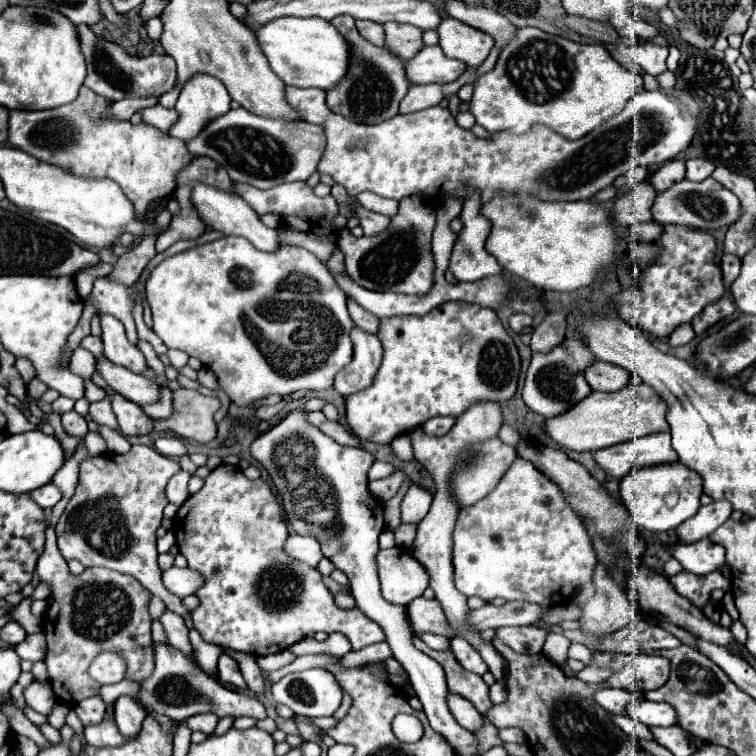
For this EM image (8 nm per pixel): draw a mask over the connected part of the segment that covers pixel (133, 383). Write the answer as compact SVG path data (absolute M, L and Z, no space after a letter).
M106 358L98 362L98 372L114 392L138 406L156 404L160 400L160 386L142 374L134 374L122 366L114 366Z

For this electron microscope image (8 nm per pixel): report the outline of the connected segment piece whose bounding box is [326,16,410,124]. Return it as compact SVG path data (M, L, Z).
M336 16L332 20L332 24L352 44L352 64L350 64L350 70L344 76L344 80L336 88L326 92L328 108L334 114L342 114L358 124L378 124L384 118L396 116L398 104L410 88L410 82L406 78L406 72L404 72L404 66L400 64L400 60L396 56L392 56L390 50L378 48L378 46L366 42L358 34L352 16Z

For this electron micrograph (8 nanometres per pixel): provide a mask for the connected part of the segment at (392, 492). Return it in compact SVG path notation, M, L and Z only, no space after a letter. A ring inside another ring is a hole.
M398 470L398 472L394 472L394 474L388 476L388 478L374 480L374 482L370 484L370 490L372 490L372 494L374 494L376 498L380 498L380 500L386 502L386 500L390 500L392 496L396 496L396 492L400 490L404 478L406 478L406 474Z

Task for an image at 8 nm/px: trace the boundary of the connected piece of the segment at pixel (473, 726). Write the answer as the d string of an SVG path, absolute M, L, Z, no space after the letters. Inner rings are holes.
M448 692L446 704L448 704L448 710L452 712L452 716L456 718L456 722L458 722L462 728L474 732L474 730L478 730L478 728L482 726L482 720L484 720L482 714L476 712L476 708L474 708L468 700L464 700L462 696L456 696L456 694Z

